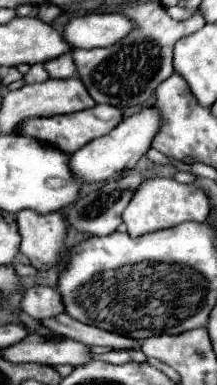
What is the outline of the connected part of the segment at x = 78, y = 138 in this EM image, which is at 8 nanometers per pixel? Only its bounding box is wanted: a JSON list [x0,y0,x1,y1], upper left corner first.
[18,105,122,153]

